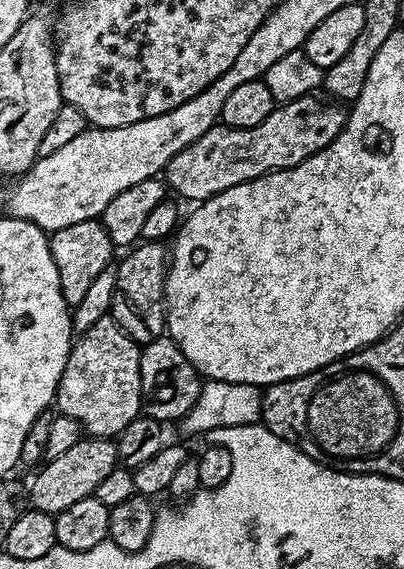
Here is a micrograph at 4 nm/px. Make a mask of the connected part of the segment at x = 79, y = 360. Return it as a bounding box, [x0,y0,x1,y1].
[54,315,143,439]

